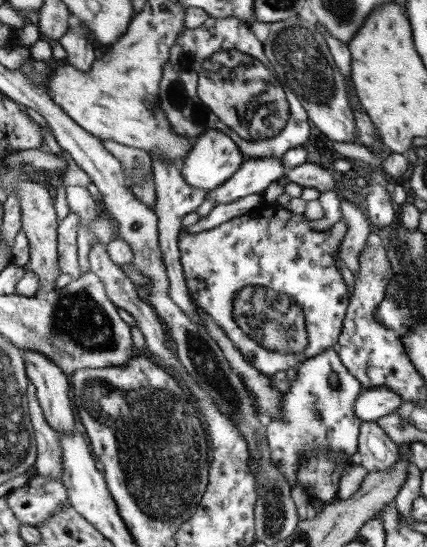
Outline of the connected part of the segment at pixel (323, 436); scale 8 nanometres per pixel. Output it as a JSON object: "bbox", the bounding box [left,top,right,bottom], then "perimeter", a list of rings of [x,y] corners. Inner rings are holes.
{"bbox":[267,347,364,487],"perimeter":[[[331,347],[299,365],[289,390],[283,394],[282,416],[267,422],[273,464],[284,472],[292,487],[301,485],[298,470],[301,458],[309,452],[335,454],[343,460],[358,453],[362,420],[355,409],[364,391],[363,383],[343,365],[337,348]]]}

